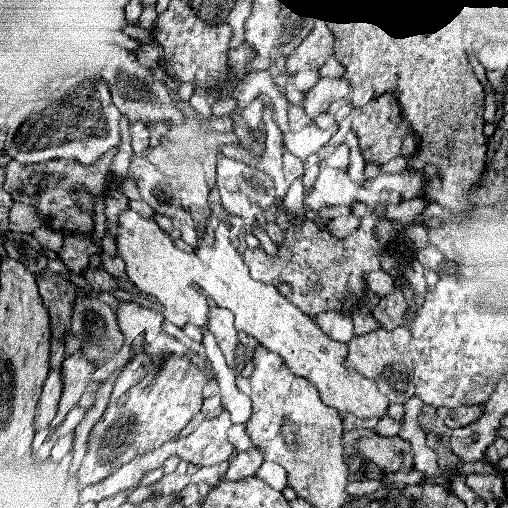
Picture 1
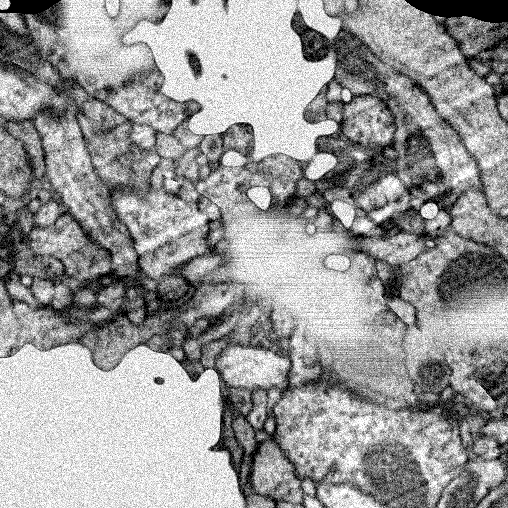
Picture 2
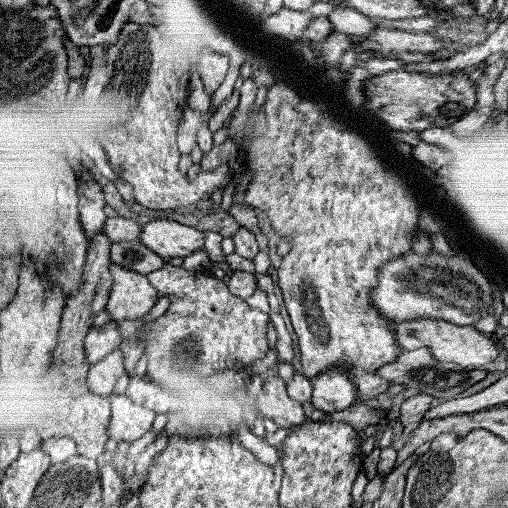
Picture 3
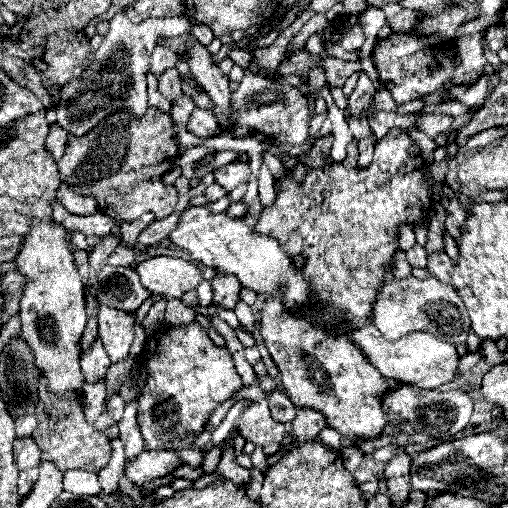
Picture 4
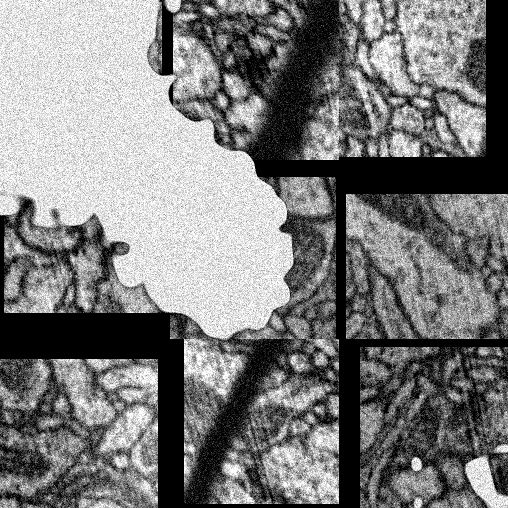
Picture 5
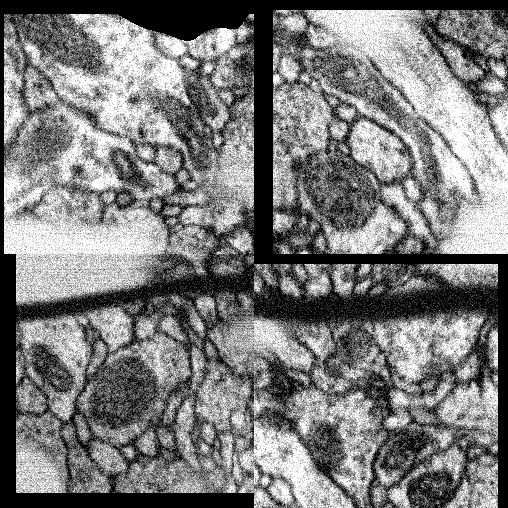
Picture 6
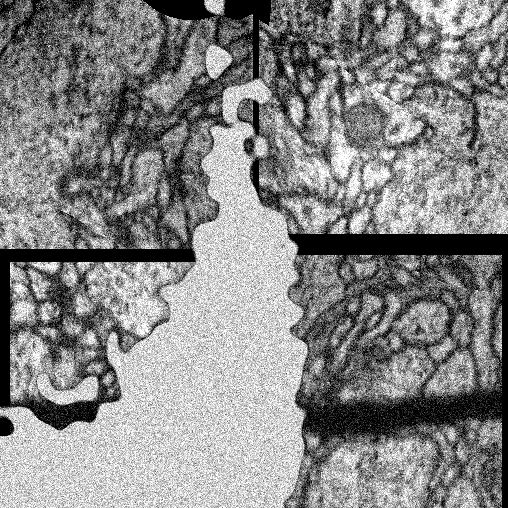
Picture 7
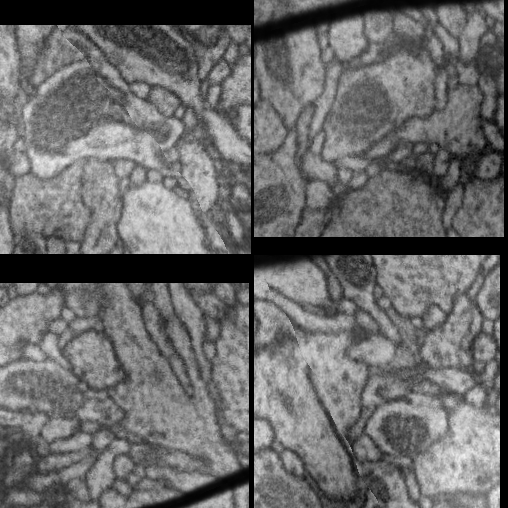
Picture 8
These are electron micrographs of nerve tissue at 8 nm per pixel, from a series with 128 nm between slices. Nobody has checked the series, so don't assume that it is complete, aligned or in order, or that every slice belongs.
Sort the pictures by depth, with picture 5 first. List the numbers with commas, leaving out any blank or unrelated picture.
5, 2, 6, 8, 1, 4, 3, 7

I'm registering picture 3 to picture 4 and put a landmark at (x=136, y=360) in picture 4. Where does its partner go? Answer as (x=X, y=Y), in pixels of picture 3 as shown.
(x=158, y=317)

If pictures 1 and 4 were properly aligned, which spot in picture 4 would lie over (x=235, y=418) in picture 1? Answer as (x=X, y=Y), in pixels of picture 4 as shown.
(x=271, y=398)

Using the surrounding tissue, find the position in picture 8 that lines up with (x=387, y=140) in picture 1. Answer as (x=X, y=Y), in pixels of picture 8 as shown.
(x=109, y=369)

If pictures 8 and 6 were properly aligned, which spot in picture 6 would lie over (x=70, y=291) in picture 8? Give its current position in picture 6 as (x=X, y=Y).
(x=339, y=77)

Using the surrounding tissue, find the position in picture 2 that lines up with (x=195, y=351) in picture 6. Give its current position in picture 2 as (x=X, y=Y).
(x=245, y=432)

